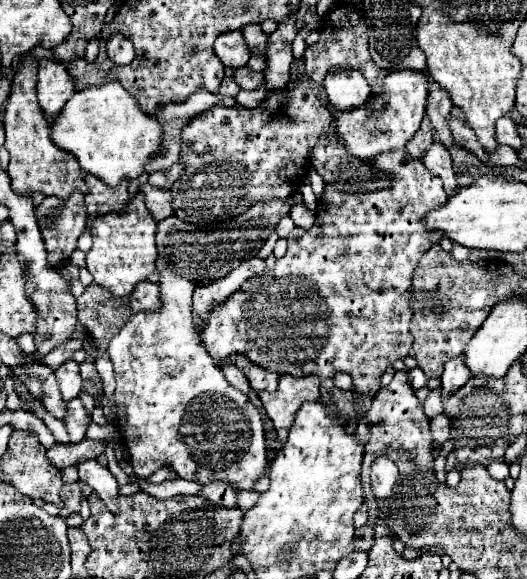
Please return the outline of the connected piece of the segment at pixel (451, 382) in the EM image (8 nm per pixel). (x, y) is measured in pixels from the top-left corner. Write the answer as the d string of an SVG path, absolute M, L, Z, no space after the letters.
M456 356L452 360L448 360L444 374L442 374L442 400L450 398L456 390L460 390L468 380L468 368L464 368L464 356Z

